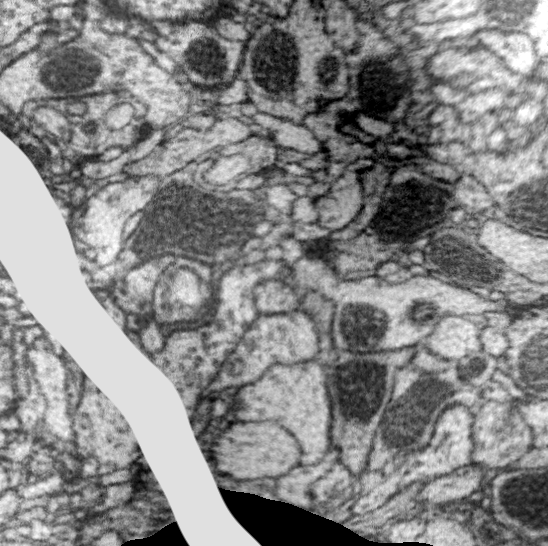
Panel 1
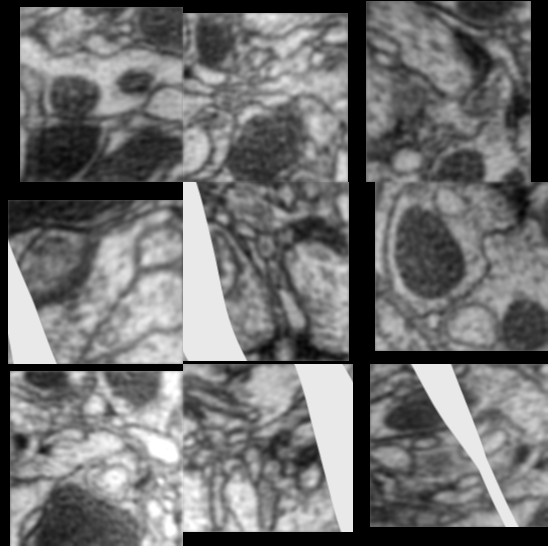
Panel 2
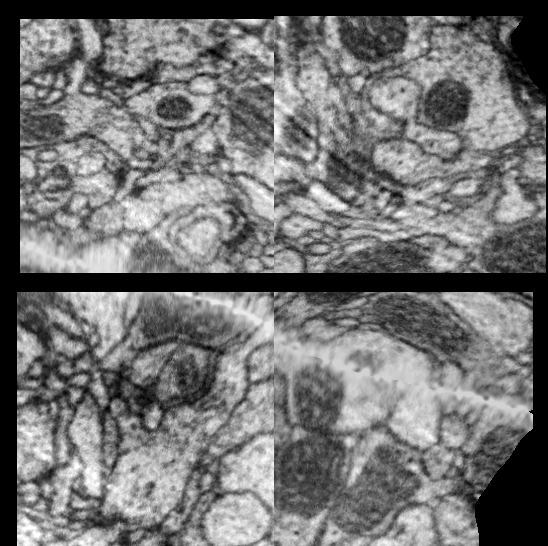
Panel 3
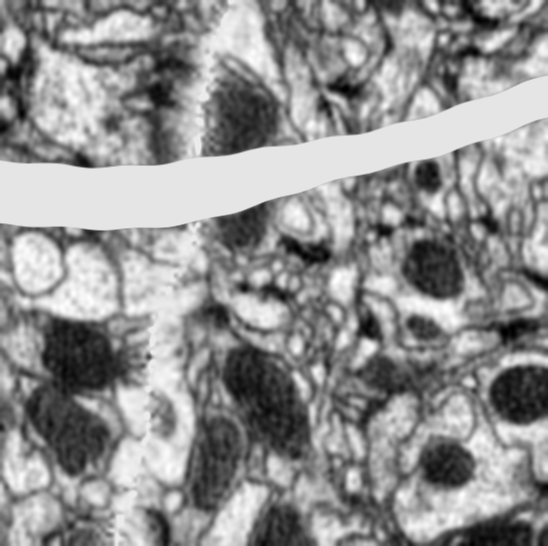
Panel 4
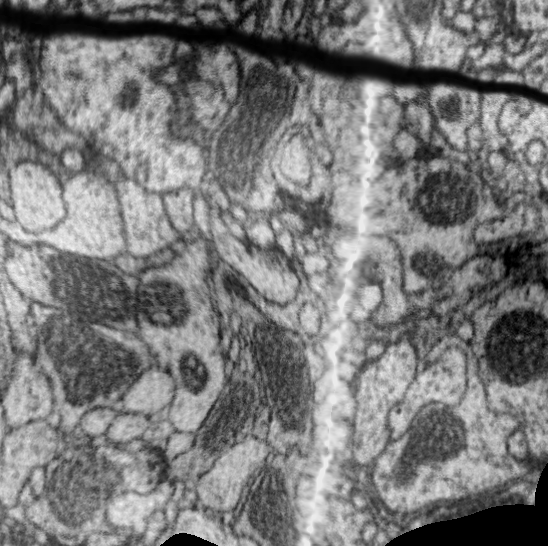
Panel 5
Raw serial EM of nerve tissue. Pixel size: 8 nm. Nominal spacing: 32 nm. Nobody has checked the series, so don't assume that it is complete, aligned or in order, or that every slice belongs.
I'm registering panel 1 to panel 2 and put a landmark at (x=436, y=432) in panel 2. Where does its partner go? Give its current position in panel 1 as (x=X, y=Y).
(x=84, y=96)

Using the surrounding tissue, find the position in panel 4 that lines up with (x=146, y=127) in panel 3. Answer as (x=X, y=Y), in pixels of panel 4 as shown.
(x=397, y=113)

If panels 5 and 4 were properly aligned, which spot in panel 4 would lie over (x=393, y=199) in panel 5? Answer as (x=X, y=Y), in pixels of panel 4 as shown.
(x=388, y=263)

